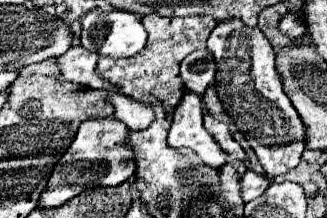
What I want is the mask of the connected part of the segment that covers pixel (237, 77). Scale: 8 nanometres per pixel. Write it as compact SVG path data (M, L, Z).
M225 19L225 23L219 23L211 31L207 49L217 61L215 87L219 99L257 153L267 177L273 179L295 169L305 149L305 127L283 91L281 79L275 71L275 51L269 39L261 31L245 27L239 19Z

